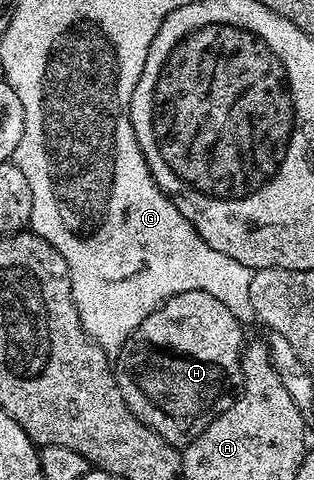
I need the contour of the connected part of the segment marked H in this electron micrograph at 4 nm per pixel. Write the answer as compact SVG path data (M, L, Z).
M205 291L175 293L133 331L113 361L117 387L141 423L176 447L197 439L234 403L243 384L244 326Z

